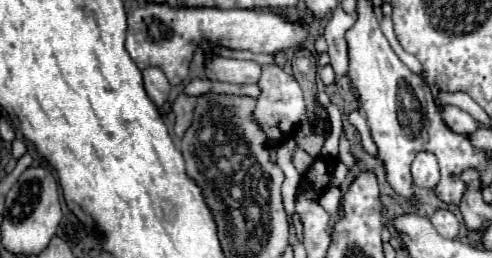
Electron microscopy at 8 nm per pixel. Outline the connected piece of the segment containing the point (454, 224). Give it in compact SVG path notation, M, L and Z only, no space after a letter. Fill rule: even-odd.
M438 209L432 217L430 217L432 225L436 227L436 231L446 237L446 239L456 239L458 237L458 229L460 229L460 223L458 219L448 211L448 209Z

